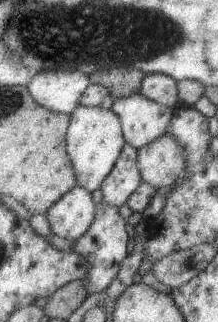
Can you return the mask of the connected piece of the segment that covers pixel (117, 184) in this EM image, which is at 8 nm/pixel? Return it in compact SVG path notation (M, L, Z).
M129 143L123 148L113 171L102 183L105 202L121 207L143 183L138 153L139 150Z

